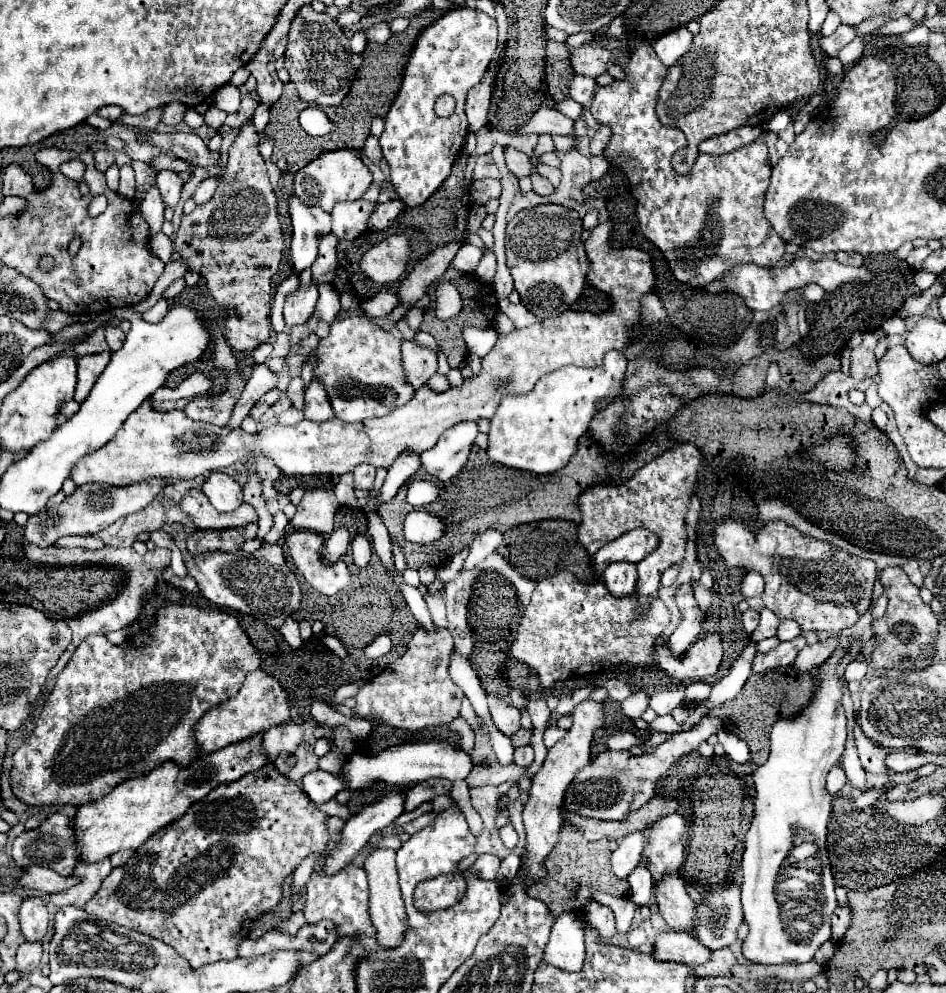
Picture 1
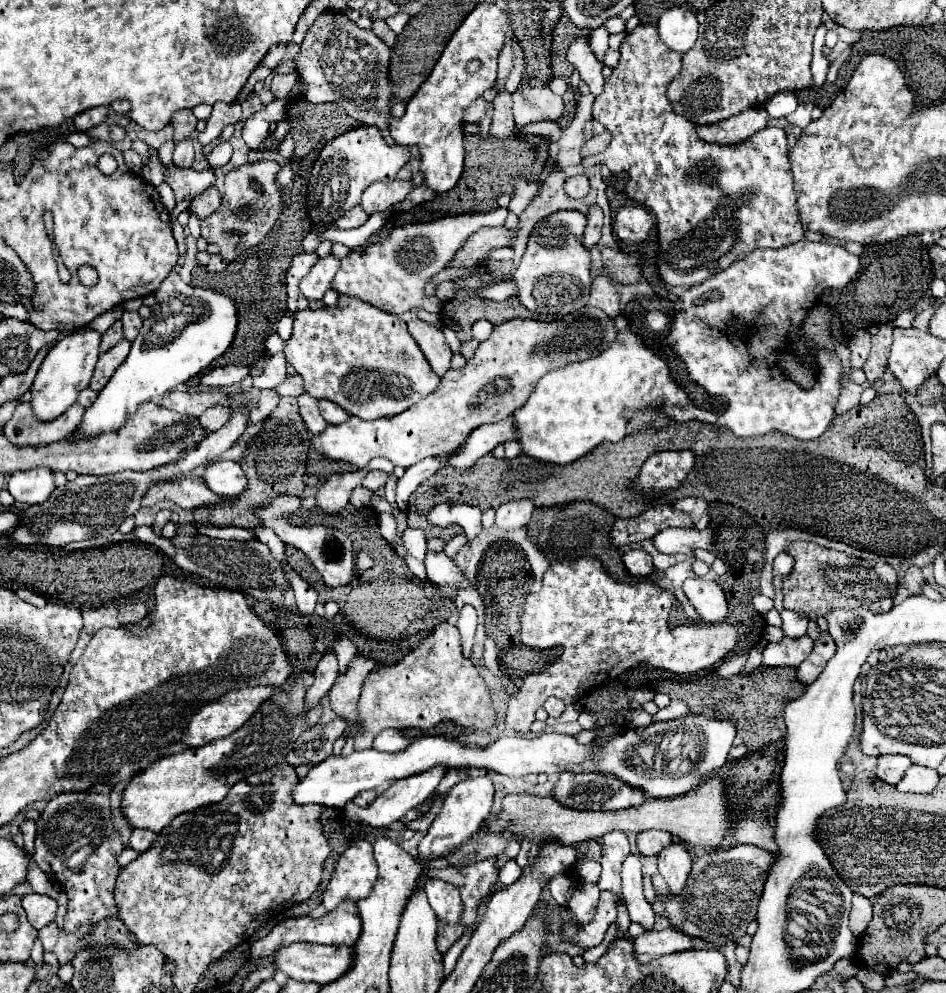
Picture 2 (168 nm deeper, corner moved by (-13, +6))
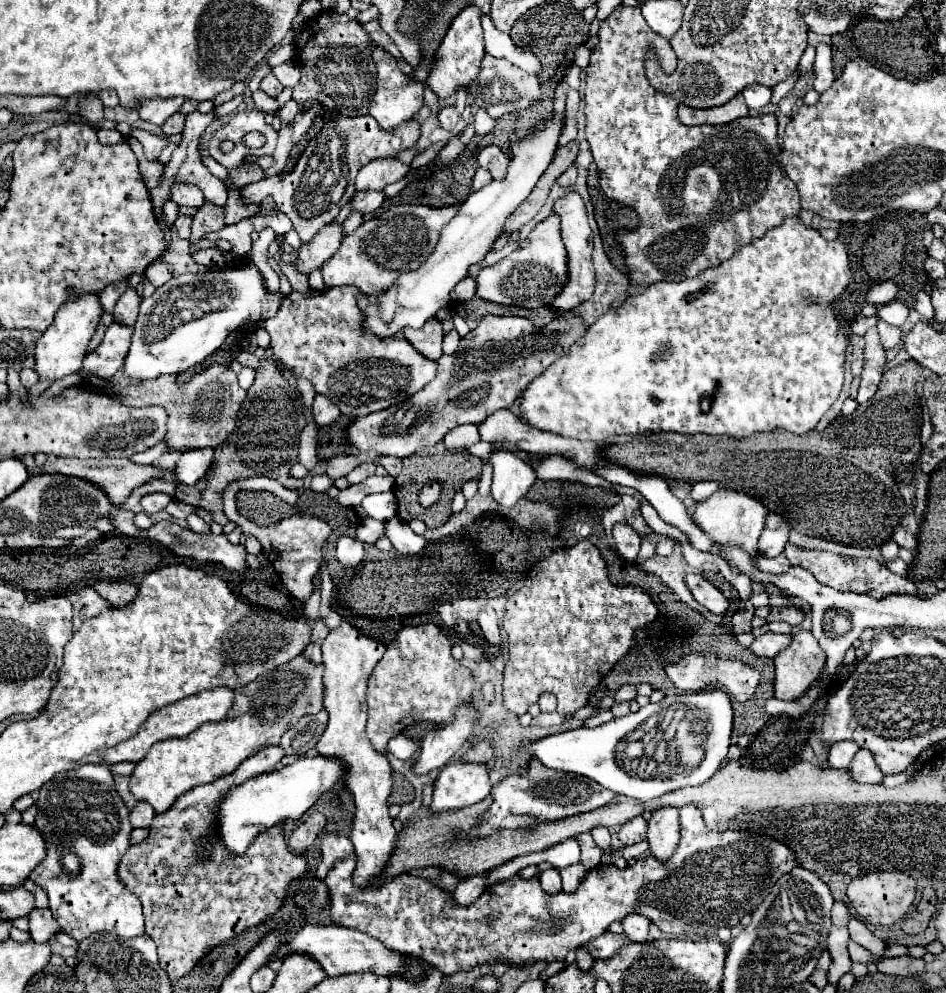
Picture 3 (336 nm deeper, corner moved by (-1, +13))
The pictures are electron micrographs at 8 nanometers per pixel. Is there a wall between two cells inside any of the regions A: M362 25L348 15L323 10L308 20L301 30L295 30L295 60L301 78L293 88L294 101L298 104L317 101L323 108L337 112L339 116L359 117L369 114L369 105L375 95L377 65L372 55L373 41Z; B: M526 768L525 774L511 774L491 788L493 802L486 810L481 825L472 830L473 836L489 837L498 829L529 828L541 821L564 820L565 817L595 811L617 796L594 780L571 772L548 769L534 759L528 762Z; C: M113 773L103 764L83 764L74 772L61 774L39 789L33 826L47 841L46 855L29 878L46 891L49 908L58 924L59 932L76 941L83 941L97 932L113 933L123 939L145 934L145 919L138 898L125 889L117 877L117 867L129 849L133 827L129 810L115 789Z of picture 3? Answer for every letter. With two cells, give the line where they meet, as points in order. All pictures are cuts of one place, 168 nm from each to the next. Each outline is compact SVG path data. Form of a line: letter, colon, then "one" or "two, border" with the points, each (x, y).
A: one
B: one
C: one

